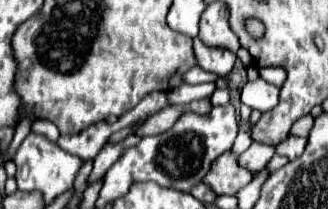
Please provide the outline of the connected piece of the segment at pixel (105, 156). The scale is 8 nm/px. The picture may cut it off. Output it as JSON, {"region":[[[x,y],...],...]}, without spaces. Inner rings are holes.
{"region":[[[128,136],[126,140],[122,140],[122,142],[106,142],[104,144],[104,148],[98,152],[98,156],[94,158],[94,168],[92,168],[92,174],[88,176],[88,184],[92,184],[92,182],[96,182],[98,178],[102,178],[104,174],[106,174],[106,170],[122,156],[122,152],[126,150],[126,148],[130,148],[130,146],[134,146],[138,142],[138,138],[136,136]]]}

